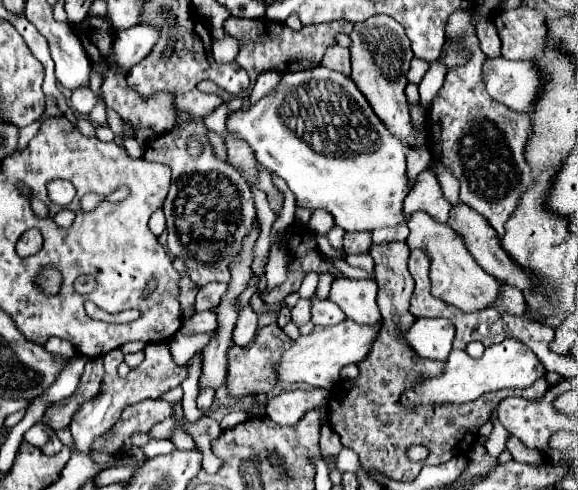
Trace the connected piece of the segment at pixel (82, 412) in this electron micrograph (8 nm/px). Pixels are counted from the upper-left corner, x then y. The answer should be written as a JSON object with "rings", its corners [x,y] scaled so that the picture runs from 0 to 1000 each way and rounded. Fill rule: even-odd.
{"rings":[[[291,700],[256,702],[251,710],[251,735],[237,751],[230,751],[216,771],[206,771],[204,747],[213,737],[213,729],[215,724],[206,710],[178,727],[182,771],[178,771],[175,804],[168,812],[161,812],[157,820],[147,820],[133,837],[133,845],[126,849],[126,861],[123,861],[119,878],[123,878],[123,886],[130,894],[130,906],[140,922],[154,922],[161,898],[168,890],[182,886],[206,857],[213,833],[220,833],[227,824],[237,824],[240,816],[279,812],[289,796],[310,788],[320,771],[320,747],[303,747]]]}

